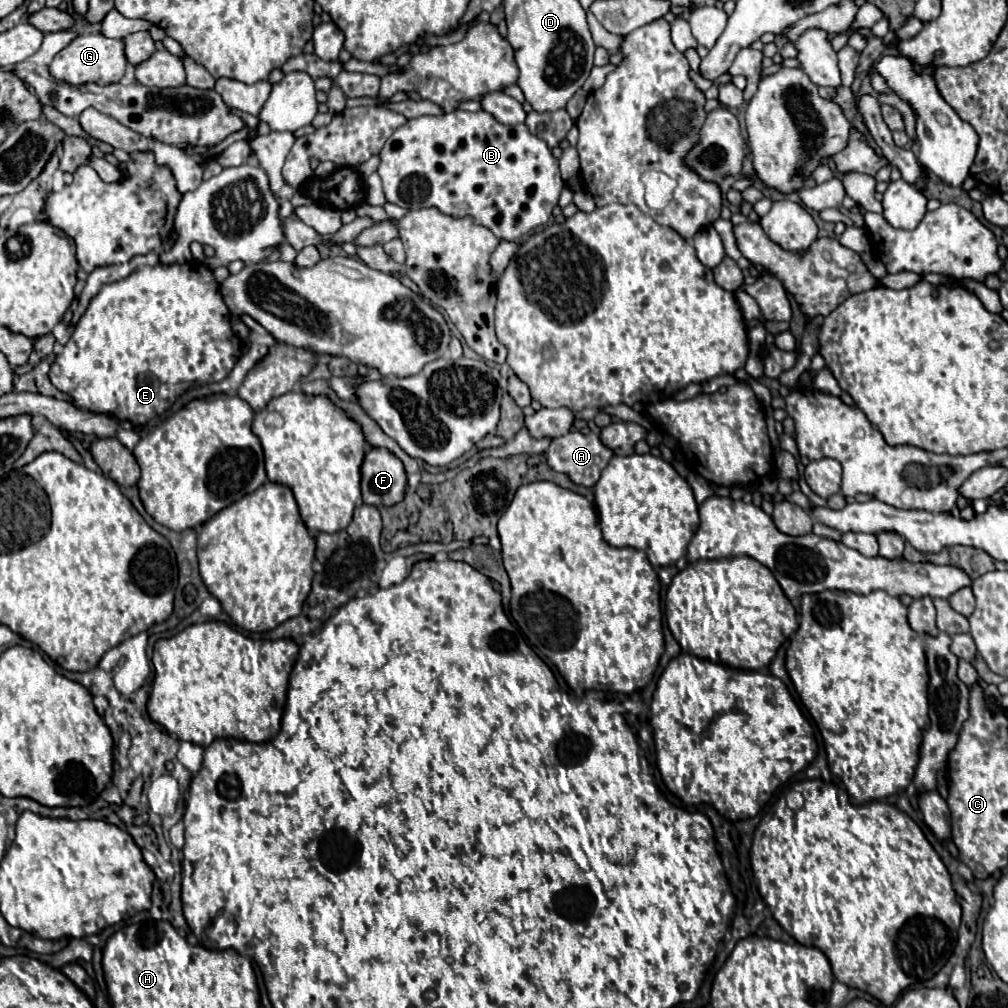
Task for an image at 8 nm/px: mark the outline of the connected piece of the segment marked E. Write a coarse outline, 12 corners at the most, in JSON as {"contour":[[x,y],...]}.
{"contour":[[203,262],[103,286],[49,378],[145,424],[241,356]]}

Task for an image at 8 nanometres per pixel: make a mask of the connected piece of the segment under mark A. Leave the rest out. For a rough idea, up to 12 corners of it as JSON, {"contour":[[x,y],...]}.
{"contour":[[599,434],[553,438],[545,456],[575,484],[595,486],[613,450]]}

